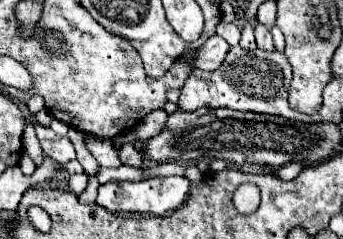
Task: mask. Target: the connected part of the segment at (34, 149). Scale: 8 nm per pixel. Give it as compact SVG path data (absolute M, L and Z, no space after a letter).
M31 121L25 123L23 145L25 145L25 153L35 161L35 165L41 165L41 161L43 161L43 149L41 149L37 137L35 137L35 129L33 129L33 123Z

